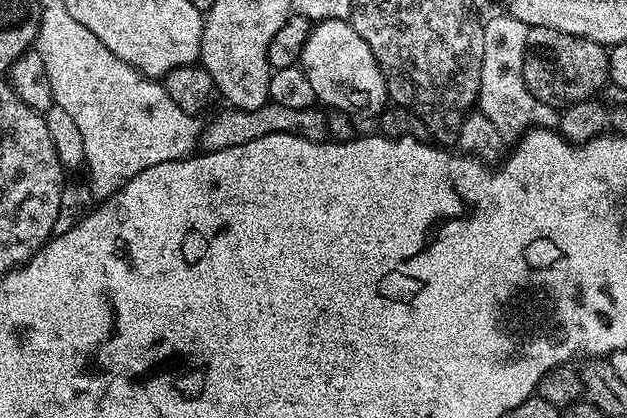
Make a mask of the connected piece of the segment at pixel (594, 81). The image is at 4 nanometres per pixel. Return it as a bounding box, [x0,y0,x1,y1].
[522,27,609,104]

